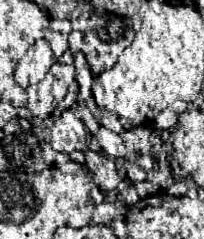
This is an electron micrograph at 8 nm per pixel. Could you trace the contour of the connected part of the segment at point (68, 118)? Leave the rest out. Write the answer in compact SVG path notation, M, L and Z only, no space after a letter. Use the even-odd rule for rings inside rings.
M64 109L62 115L54 121L48 133L48 145L58 153L72 153L74 149L84 149L86 145L86 127L74 115L72 109Z

